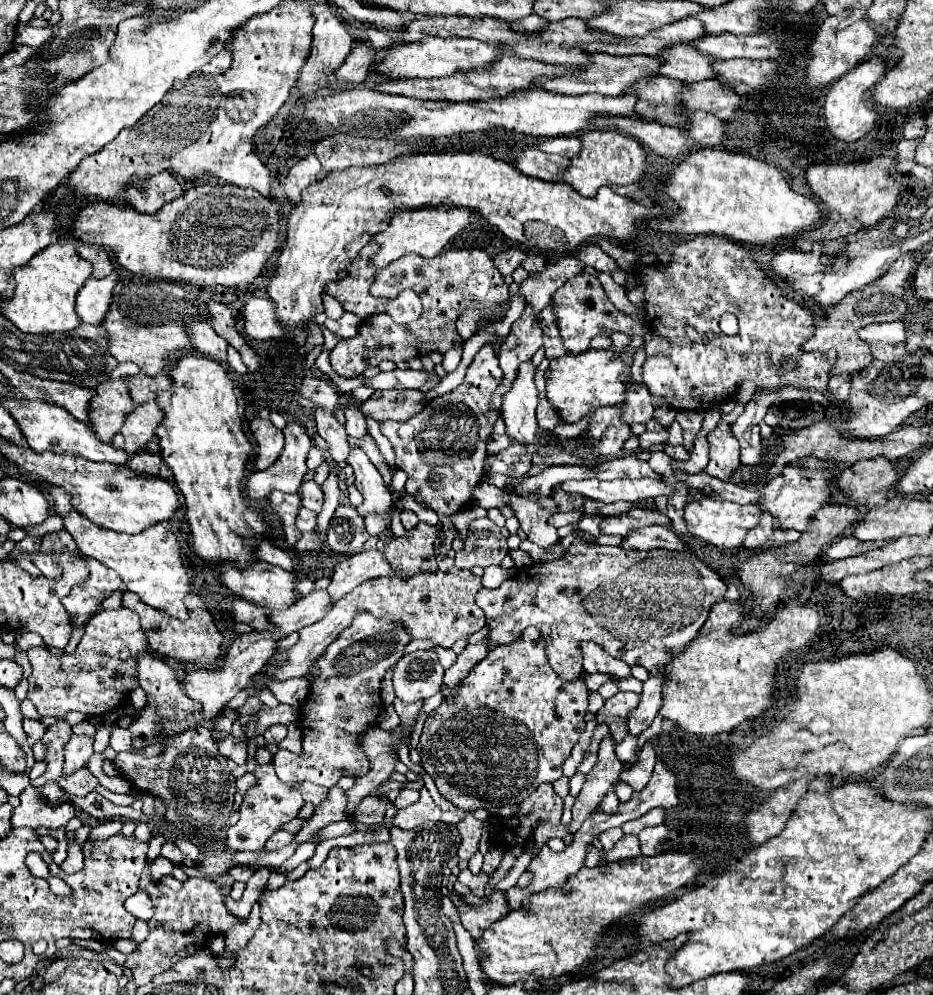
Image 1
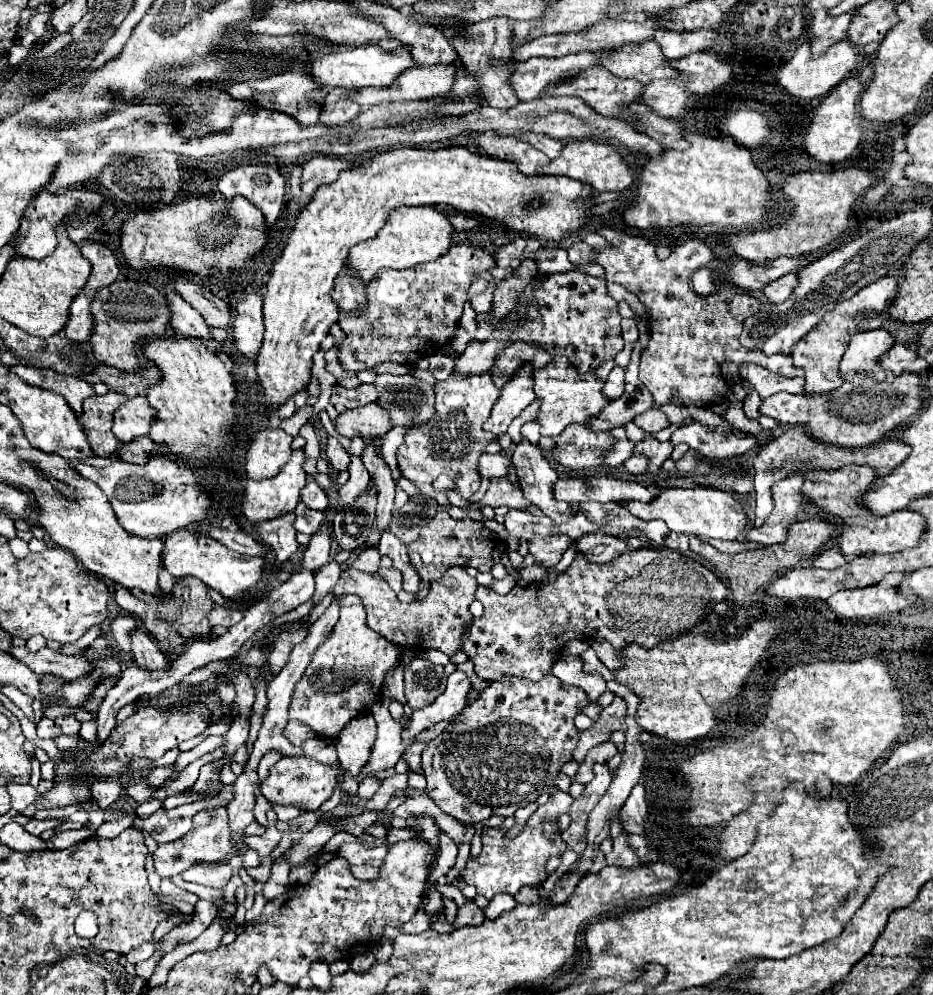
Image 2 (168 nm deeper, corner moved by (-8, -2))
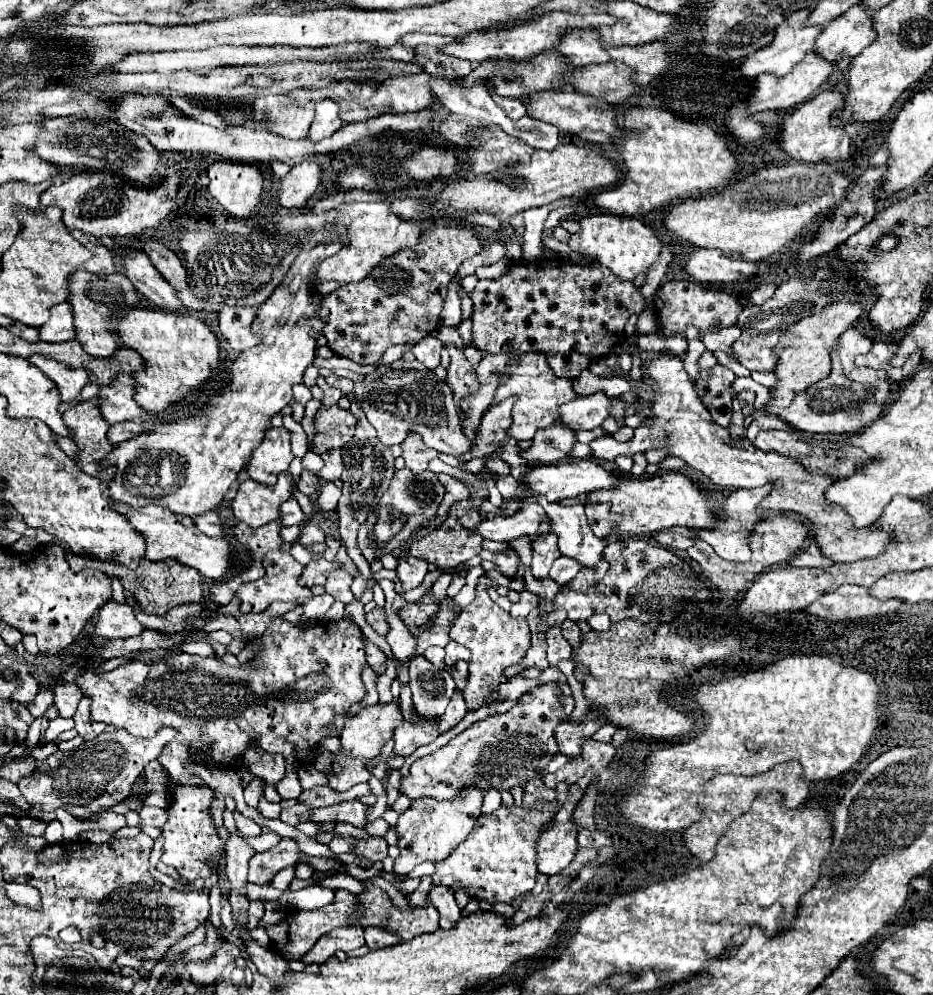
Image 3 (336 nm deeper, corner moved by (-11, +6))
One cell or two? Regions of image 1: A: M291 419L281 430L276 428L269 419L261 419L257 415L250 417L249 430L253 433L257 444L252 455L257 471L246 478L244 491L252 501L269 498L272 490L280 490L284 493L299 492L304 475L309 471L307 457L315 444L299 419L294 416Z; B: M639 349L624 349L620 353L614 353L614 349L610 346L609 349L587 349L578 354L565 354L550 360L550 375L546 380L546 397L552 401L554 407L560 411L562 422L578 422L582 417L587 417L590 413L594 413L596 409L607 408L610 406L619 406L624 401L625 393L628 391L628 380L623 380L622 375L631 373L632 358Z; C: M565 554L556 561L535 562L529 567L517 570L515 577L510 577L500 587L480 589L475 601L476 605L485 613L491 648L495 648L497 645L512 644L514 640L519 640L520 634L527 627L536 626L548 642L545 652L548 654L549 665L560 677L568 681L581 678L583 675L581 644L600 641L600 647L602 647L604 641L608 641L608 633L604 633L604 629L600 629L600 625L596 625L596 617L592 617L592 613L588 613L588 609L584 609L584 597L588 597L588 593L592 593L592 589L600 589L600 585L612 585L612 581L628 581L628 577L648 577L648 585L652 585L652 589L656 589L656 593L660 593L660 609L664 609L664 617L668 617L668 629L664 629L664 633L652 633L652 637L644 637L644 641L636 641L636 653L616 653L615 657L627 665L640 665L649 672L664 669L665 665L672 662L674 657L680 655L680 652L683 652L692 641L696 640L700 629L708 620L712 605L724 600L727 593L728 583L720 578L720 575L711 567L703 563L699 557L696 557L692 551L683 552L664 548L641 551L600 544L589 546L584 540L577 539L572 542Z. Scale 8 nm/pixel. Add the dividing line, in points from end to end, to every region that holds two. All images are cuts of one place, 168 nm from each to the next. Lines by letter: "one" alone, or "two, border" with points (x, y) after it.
A: two, border (283, 430), (284, 444), (281, 453), (272, 464), (257, 470)
B: one
C: one

